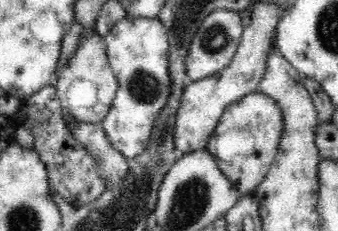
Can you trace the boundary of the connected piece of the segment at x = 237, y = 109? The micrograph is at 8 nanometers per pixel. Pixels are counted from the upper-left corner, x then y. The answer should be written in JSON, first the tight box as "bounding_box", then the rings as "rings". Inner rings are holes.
{"bounding_box":[205,93,284,196],"rings":[[[263,93],[246,94],[240,100],[226,107],[218,121],[217,127],[208,139],[205,149],[212,155],[216,154],[216,134],[224,134],[232,128],[246,128],[254,134],[254,154],[252,156],[236,156],[230,166],[221,166],[219,169],[240,191],[241,196],[254,195],[258,185],[264,180],[270,165],[277,155],[280,137],[282,136],[284,119],[278,103]]]}

